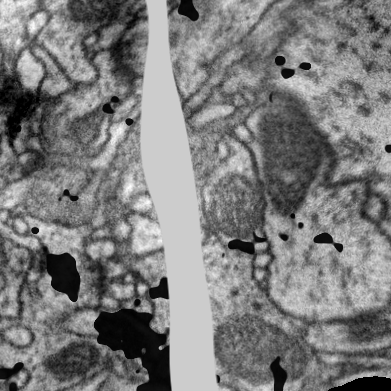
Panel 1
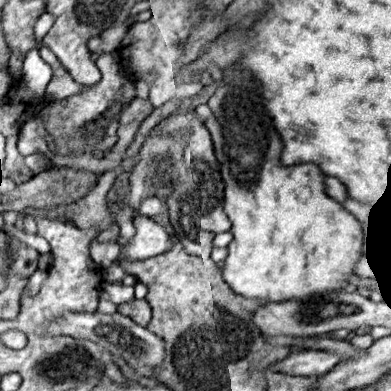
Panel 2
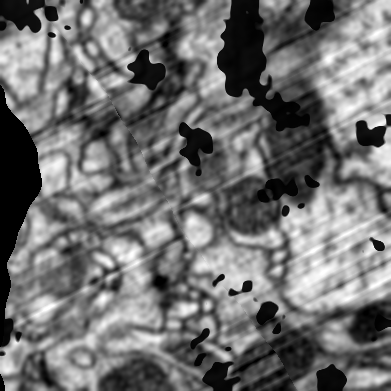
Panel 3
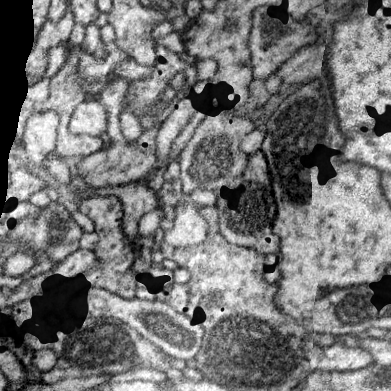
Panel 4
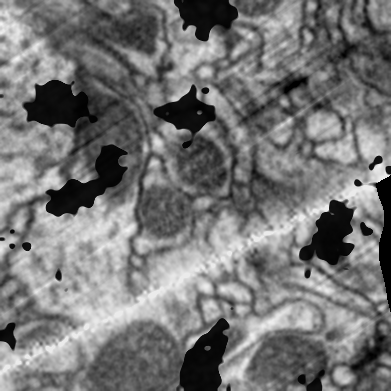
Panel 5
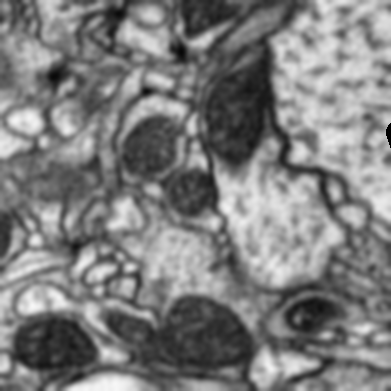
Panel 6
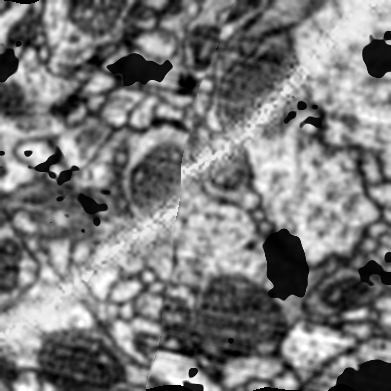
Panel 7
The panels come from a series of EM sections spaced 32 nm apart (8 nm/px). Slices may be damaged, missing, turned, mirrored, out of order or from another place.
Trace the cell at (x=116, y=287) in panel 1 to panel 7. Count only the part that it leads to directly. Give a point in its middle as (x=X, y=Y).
(x=129, y=288)

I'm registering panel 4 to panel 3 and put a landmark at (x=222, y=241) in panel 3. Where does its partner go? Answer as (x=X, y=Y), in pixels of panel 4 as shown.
(x=217, y=240)

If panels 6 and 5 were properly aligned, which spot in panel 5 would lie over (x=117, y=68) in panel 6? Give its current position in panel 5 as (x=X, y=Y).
(x=226, y=81)

